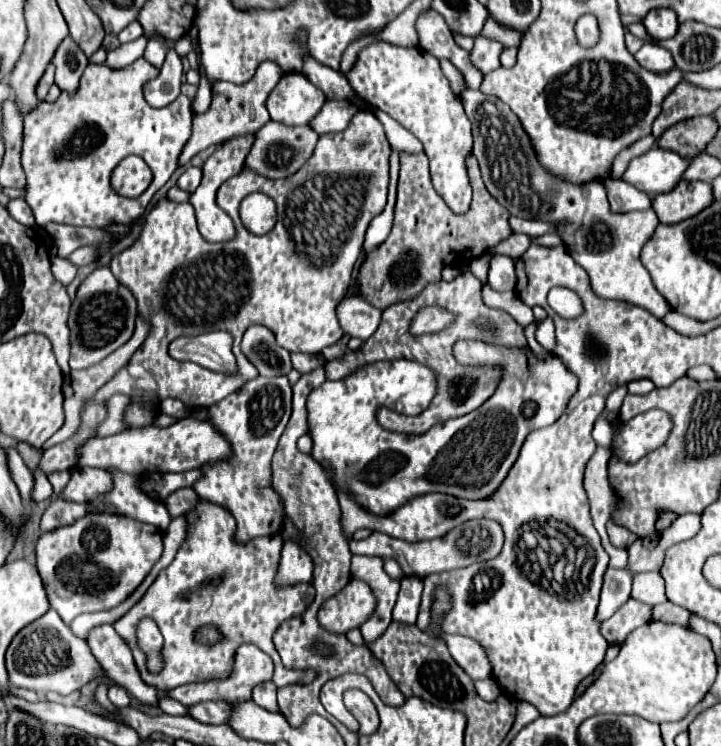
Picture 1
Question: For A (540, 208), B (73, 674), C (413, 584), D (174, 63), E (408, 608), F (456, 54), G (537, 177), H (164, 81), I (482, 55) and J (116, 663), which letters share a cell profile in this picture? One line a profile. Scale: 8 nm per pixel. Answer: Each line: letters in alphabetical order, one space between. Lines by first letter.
A G
B
C E
D H
F
I
J

